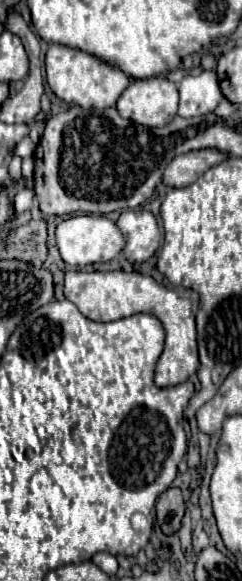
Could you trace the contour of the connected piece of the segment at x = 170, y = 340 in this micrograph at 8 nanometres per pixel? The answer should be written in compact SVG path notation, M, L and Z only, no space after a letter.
M67 272L65 274L65 298L71 300L83 316L95 322L113 322L127 318L137 312L153 314L165 326L165 350L157 362L155 384L175 386L185 382L199 368L197 331L195 313L199 296L195 291L186 289L181 296L175 290L155 282L151 276L139 272Z

